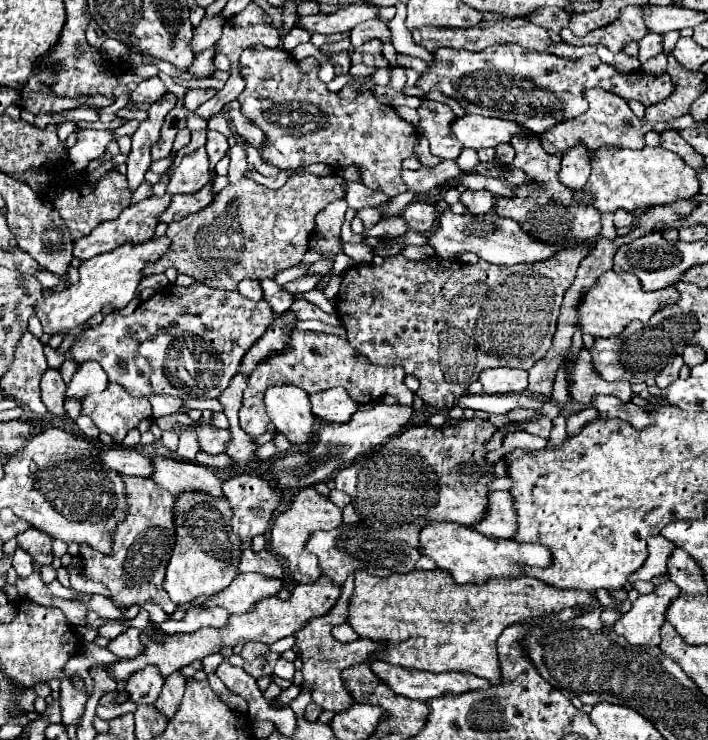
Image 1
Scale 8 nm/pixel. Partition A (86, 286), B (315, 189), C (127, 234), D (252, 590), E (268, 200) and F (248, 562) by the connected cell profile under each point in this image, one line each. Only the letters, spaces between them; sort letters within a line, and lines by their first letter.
A
B E
C
D
F

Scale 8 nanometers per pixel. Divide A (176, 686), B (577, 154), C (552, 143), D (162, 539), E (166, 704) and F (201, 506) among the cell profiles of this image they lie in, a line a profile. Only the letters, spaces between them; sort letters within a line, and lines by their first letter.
A E
B
C
D
F

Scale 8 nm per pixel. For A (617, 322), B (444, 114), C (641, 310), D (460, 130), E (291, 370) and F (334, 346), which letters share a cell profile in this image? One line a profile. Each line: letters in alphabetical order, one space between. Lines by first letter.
A C
B
D
E F

